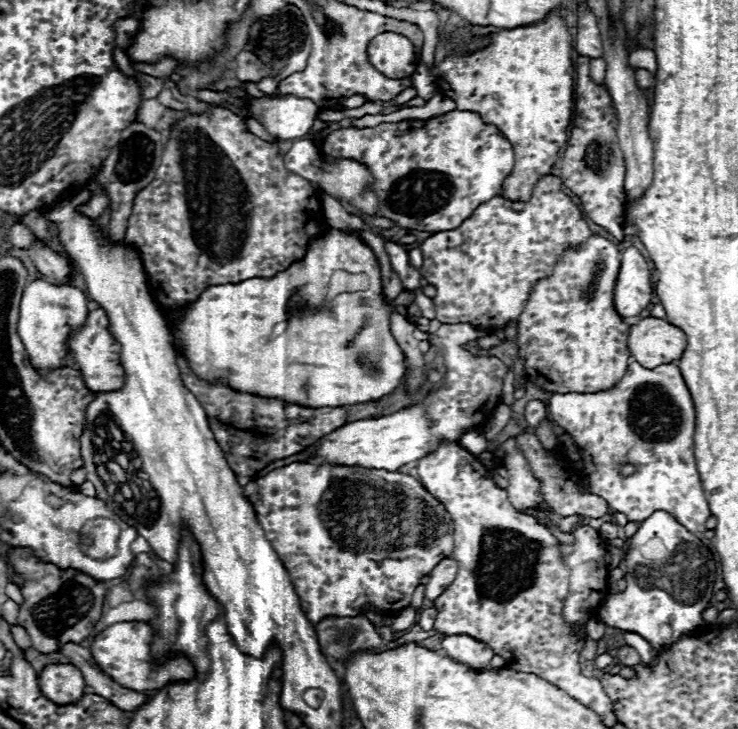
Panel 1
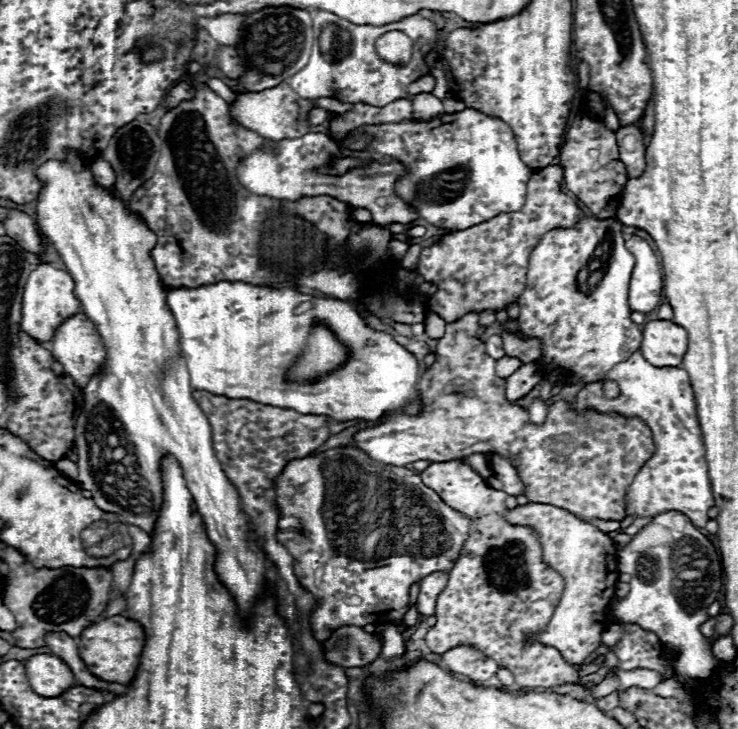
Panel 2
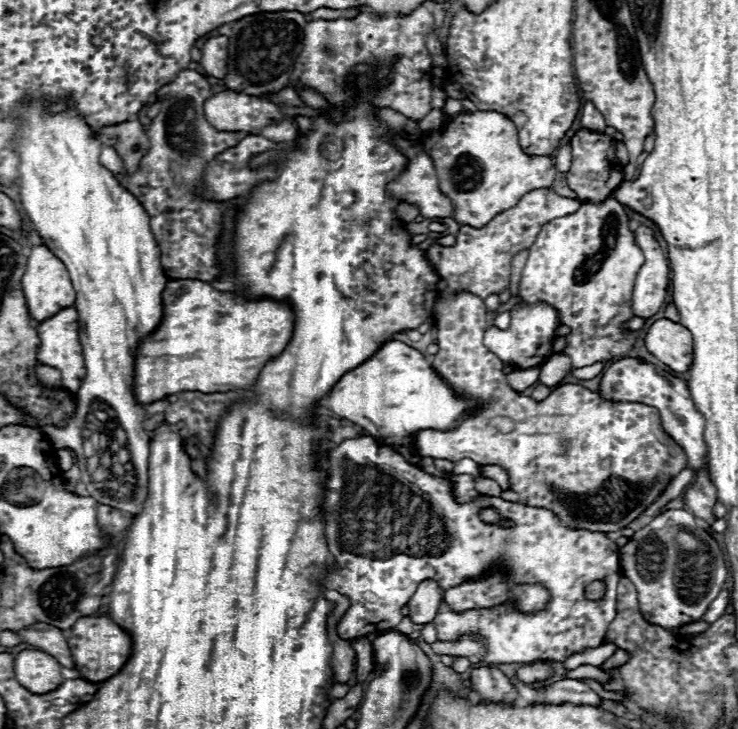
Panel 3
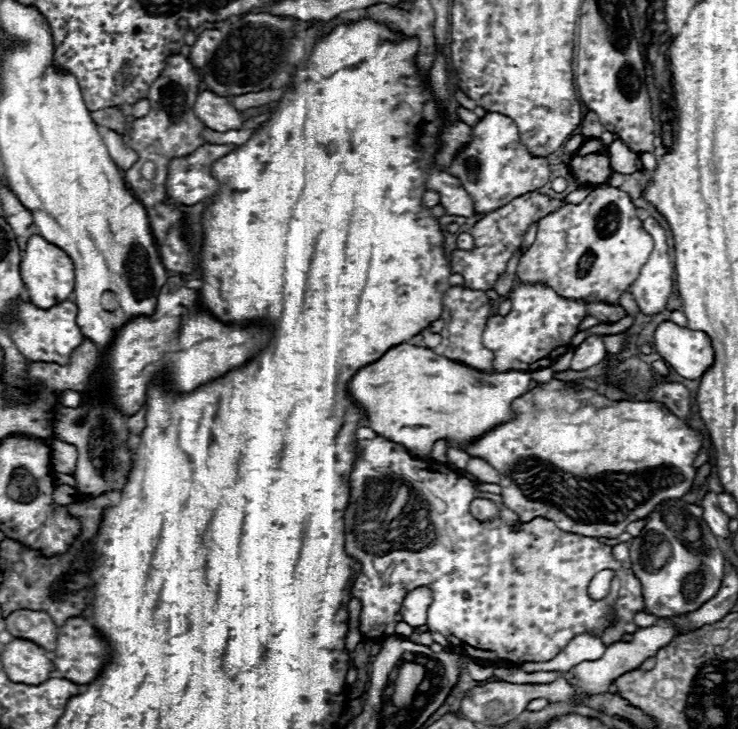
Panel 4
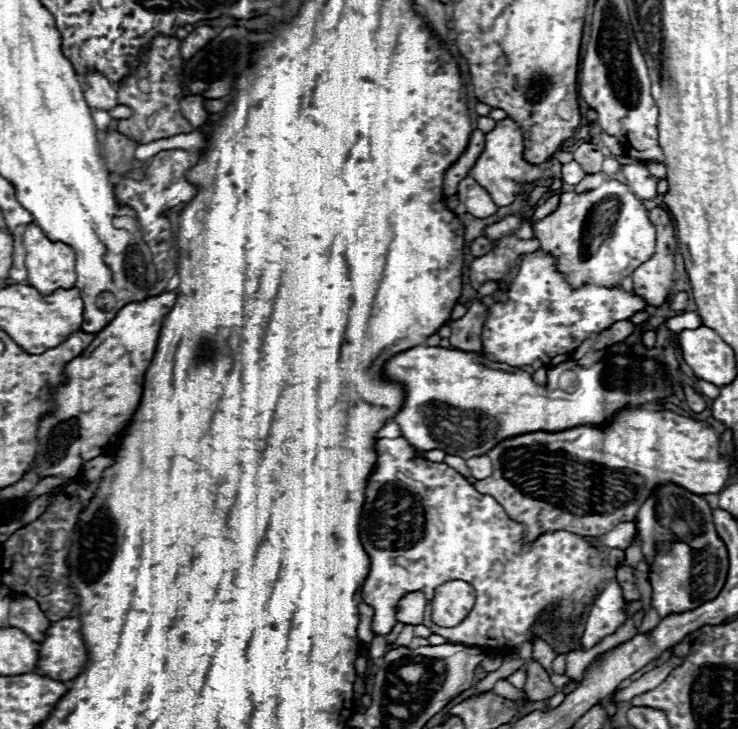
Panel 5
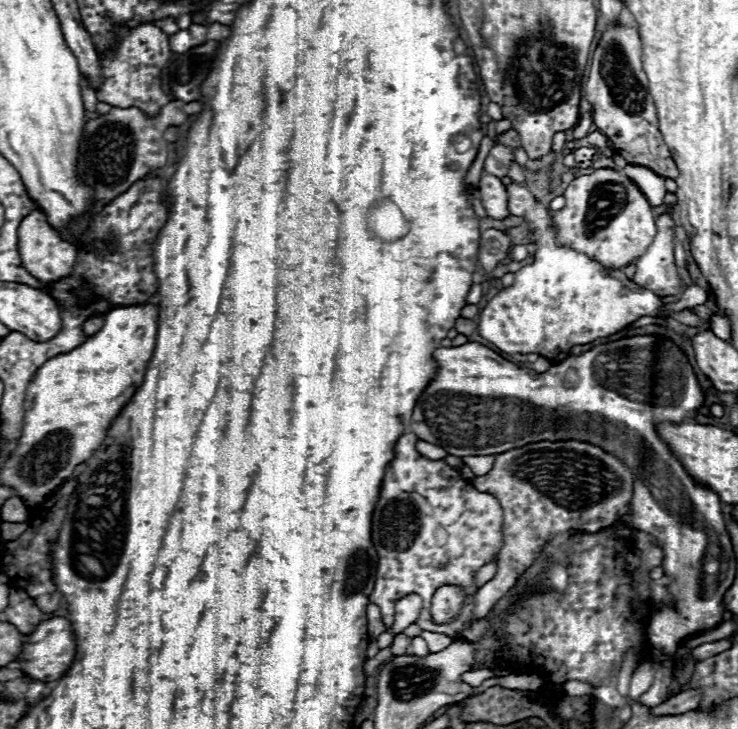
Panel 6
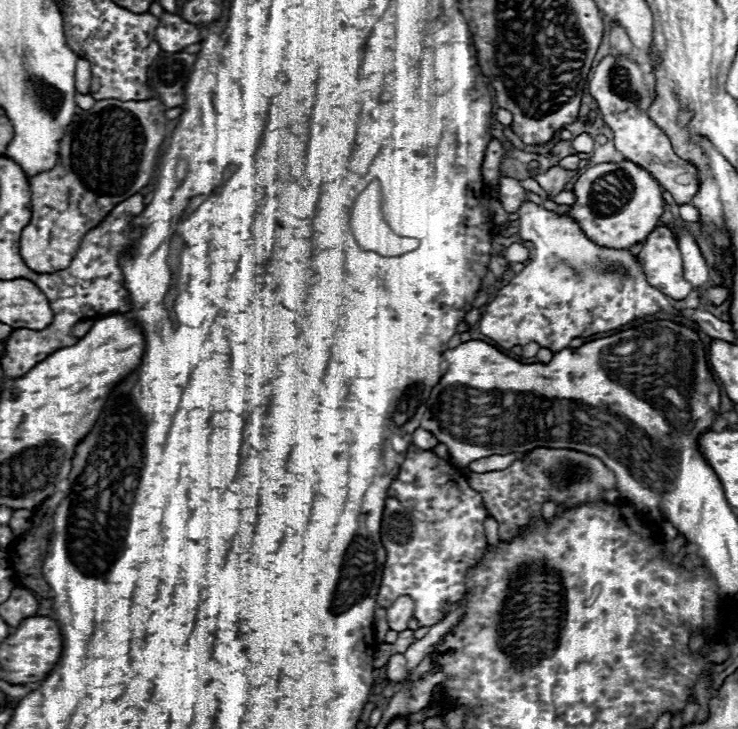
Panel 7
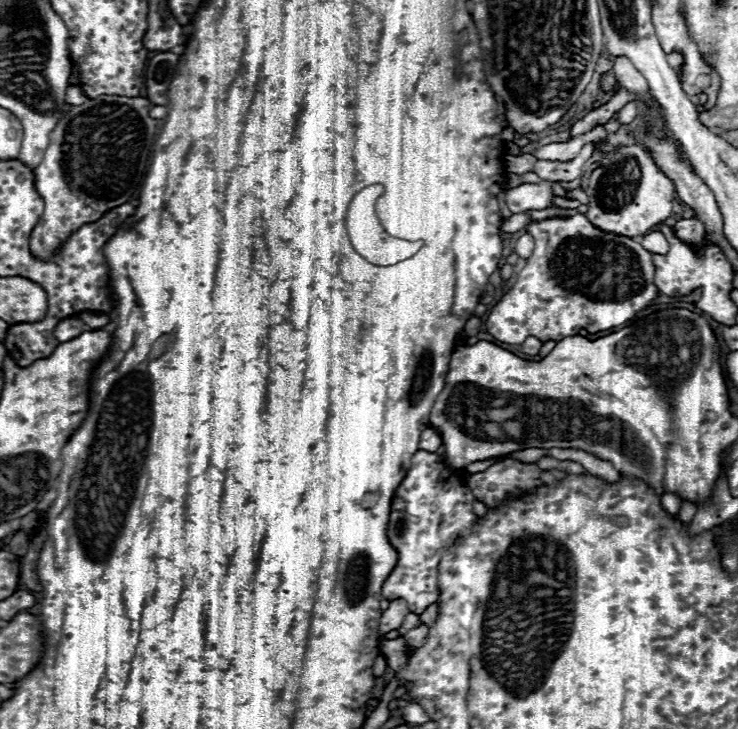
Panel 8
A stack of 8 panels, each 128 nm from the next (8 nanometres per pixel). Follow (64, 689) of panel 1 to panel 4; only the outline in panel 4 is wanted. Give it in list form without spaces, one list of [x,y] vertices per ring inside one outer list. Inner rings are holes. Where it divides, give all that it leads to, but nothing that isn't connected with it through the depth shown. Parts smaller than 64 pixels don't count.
[[[12,640],[2,652],[2,666],[12,682],[38,686],[54,672],[52,660],[46,652],[28,640]]]

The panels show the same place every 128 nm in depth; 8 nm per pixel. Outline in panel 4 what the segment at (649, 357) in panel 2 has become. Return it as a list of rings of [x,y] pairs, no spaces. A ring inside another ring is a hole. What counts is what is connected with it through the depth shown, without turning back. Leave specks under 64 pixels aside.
[[[668,320],[654,332],[654,348],[666,364],[688,380],[698,380],[714,360],[710,338],[704,332],[688,330]]]

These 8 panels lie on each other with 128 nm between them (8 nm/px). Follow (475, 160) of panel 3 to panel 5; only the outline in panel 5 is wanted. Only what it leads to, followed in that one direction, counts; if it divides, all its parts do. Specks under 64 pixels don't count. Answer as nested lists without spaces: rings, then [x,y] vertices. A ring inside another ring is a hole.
[[[498,120],[494,130],[486,132],[486,142],[484,142],[484,150],[478,156],[476,164],[472,166],[472,170],[468,172],[470,178],[474,178],[492,198],[492,202],[496,206],[506,206],[510,202],[514,202],[514,198],[518,196],[518,192],[528,186],[528,184],[536,184],[540,180],[544,180],[544,170],[540,164],[530,164],[524,158],[524,138],[522,138],[522,130],[520,126],[510,120]]]

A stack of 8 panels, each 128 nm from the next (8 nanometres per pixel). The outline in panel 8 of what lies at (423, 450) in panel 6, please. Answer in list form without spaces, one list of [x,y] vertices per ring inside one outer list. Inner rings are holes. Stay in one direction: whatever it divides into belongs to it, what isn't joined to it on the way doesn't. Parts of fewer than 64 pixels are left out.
[[[426,428],[426,430],[420,434],[420,442],[418,442],[418,448],[420,448],[420,450],[436,452],[440,446],[442,446],[442,438],[438,436],[438,432],[436,432],[436,430]]]

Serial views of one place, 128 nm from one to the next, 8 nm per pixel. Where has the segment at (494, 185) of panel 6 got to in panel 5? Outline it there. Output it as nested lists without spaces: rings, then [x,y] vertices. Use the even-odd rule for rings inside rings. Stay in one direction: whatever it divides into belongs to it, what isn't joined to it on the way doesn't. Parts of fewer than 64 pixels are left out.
[[[464,178],[458,184],[458,192],[456,192],[458,200],[466,206],[466,212],[476,216],[476,218],[486,218],[490,214],[496,212],[496,204],[492,202],[490,194],[478,186],[478,182],[474,182],[472,178]]]

